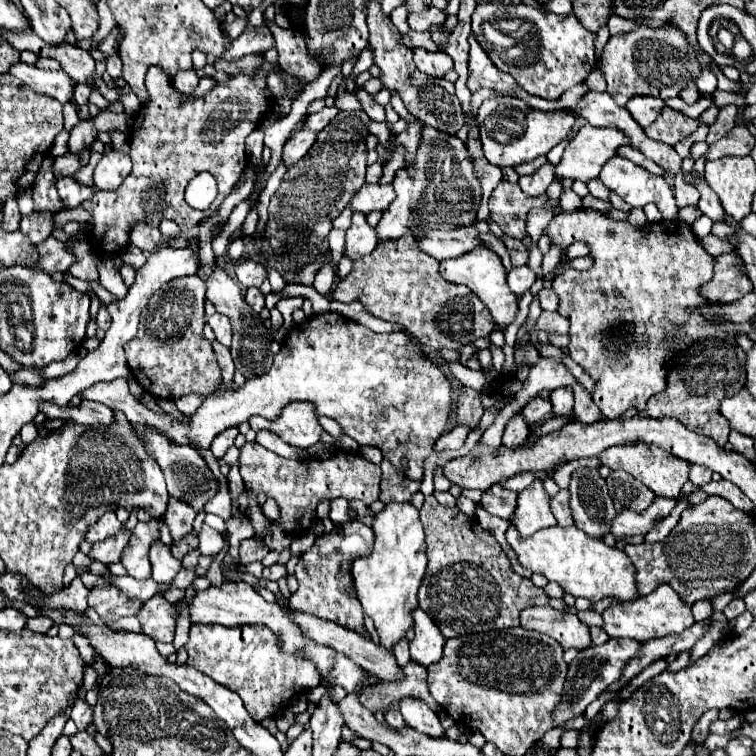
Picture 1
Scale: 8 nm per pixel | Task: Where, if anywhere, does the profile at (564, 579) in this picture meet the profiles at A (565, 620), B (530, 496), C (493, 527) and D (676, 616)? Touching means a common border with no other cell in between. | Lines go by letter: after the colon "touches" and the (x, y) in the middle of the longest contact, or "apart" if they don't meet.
A: apart
B: touches (531, 534)
C: touches (514, 550)
D: touches (627, 600)

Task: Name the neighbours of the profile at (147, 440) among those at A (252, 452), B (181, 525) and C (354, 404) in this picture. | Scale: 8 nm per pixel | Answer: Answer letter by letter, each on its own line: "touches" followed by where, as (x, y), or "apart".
A: apart
B: touches (183, 501)
C: touches (158, 430)

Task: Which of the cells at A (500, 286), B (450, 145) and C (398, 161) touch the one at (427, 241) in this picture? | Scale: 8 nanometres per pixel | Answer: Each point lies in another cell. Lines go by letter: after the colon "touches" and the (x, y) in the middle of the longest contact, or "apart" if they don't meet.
A: touches (465, 254)
B: touches (442, 229)
C: apart

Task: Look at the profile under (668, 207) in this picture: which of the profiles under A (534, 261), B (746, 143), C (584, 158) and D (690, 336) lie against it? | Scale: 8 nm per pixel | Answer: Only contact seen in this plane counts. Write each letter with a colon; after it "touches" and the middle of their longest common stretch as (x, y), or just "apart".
A: apart
B: apart
C: touches (604, 163)
D: touches (670, 219)

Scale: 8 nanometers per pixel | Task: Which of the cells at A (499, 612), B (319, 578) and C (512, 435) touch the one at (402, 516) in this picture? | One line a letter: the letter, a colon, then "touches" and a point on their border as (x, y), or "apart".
A: touches (425, 555)
B: touches (356, 595)
C: apart

